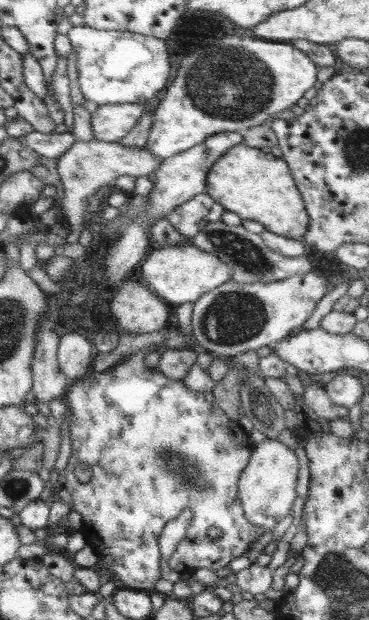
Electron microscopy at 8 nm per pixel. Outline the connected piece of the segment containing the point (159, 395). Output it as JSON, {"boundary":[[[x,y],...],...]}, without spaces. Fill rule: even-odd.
{"boundary":[[[144,348],[144,350],[140,350],[140,352],[136,352],[136,354],[128,356],[128,358],[124,358],[122,362],[118,362],[116,366],[108,368],[104,372],[96,373],[92,377],[81,377],[70,382],[63,397],[71,411],[71,418],[68,420],[68,428],[71,432],[68,432],[68,434],[70,434],[70,440],[72,441],[72,456],[70,456],[70,460],[63,470],[66,477],[65,488],[72,495],[72,510],[79,512],[82,516],[83,523],[79,532],[84,535],[87,543],[96,551],[98,562],[95,568],[102,573],[104,578],[111,578],[121,583],[123,588],[138,589],[145,592],[154,589],[161,578],[161,555],[158,547],[158,537],[166,522],[174,520],[176,516],[180,516],[180,512],[188,509],[192,513],[192,519],[188,521],[186,537],[180,540],[180,543],[176,546],[174,555],[170,558],[170,568],[179,573],[191,573],[197,568],[208,568],[208,570],[212,571],[224,568],[233,559],[246,555],[250,550],[251,544],[264,532],[260,526],[250,523],[244,517],[244,507],[242,507],[242,501],[240,501],[238,487],[240,476],[245,470],[245,466],[248,466],[250,463],[252,452],[257,446],[256,442],[252,439],[251,434],[239,425],[238,421],[232,421],[226,417],[226,414],[214,402],[211,392],[194,392],[192,389],[188,389],[186,383],[164,376],[157,368],[147,367],[145,357],[154,350],[156,348]],[[78,463],[86,463],[90,466],[90,470],[92,470],[92,479],[87,484],[81,484],[74,476],[74,469]],[[210,526],[218,526],[223,531],[220,538],[216,539],[217,541],[211,541],[212,539],[208,536]],[[106,556],[112,556],[114,562],[112,564],[104,564],[103,557]]]}

